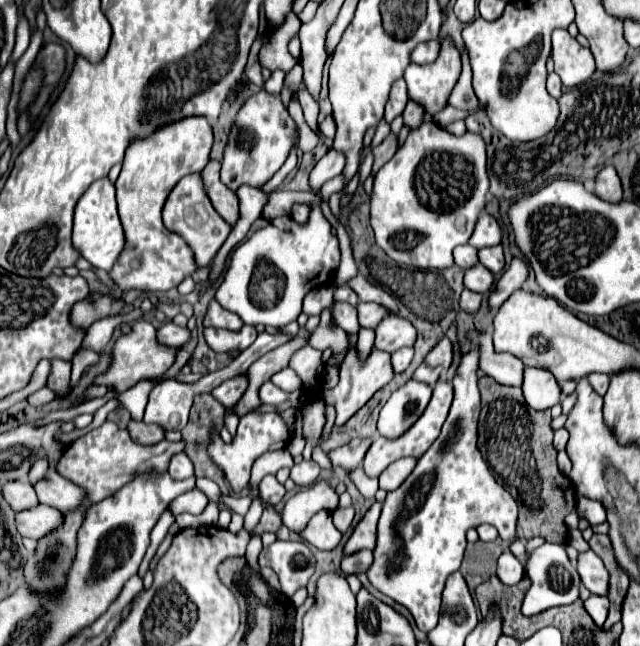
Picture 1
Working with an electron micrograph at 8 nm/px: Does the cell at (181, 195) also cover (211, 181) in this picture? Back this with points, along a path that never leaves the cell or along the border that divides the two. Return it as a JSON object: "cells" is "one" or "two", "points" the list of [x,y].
{"cells":"two","points":[[200,173],[203,187],[215,211],[232,226]]}

